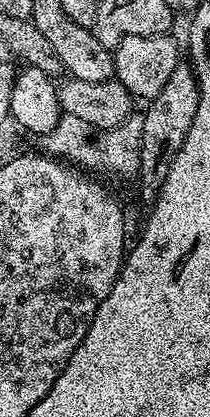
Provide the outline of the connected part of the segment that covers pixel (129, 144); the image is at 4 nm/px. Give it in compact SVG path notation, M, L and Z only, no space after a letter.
M62 113L59 125L51 129L51 133L40 136L40 147L47 155L58 157L85 169L91 167L97 171L106 171L109 175L133 175L140 172L139 153L143 145L143 114L128 115L115 129L99 130L87 125L80 117L71 117Z

